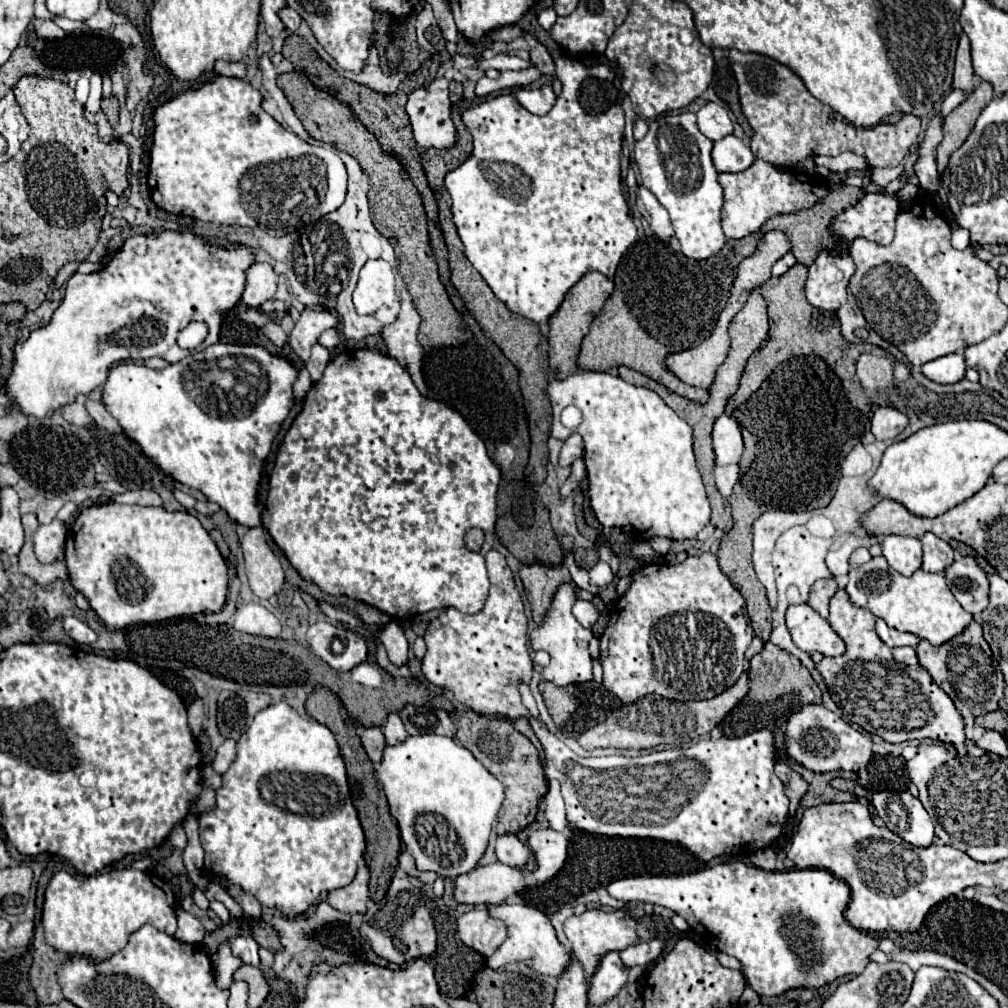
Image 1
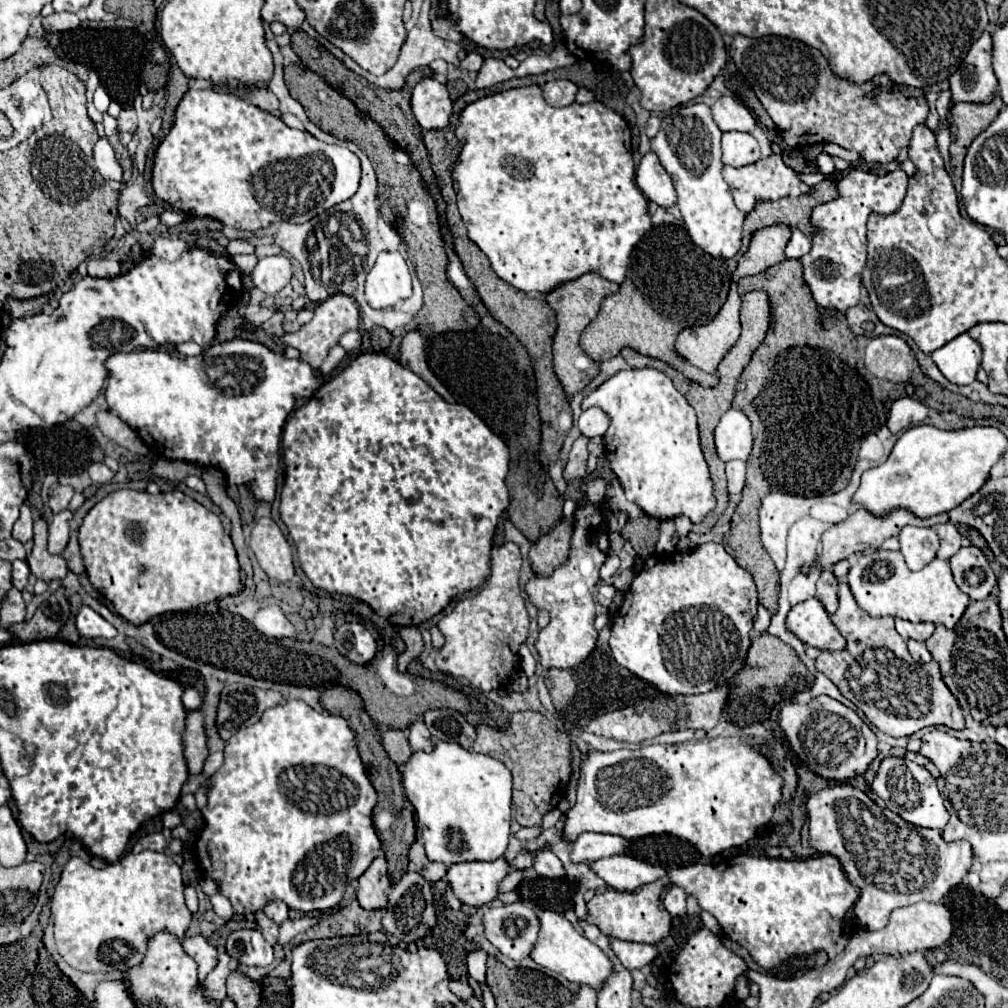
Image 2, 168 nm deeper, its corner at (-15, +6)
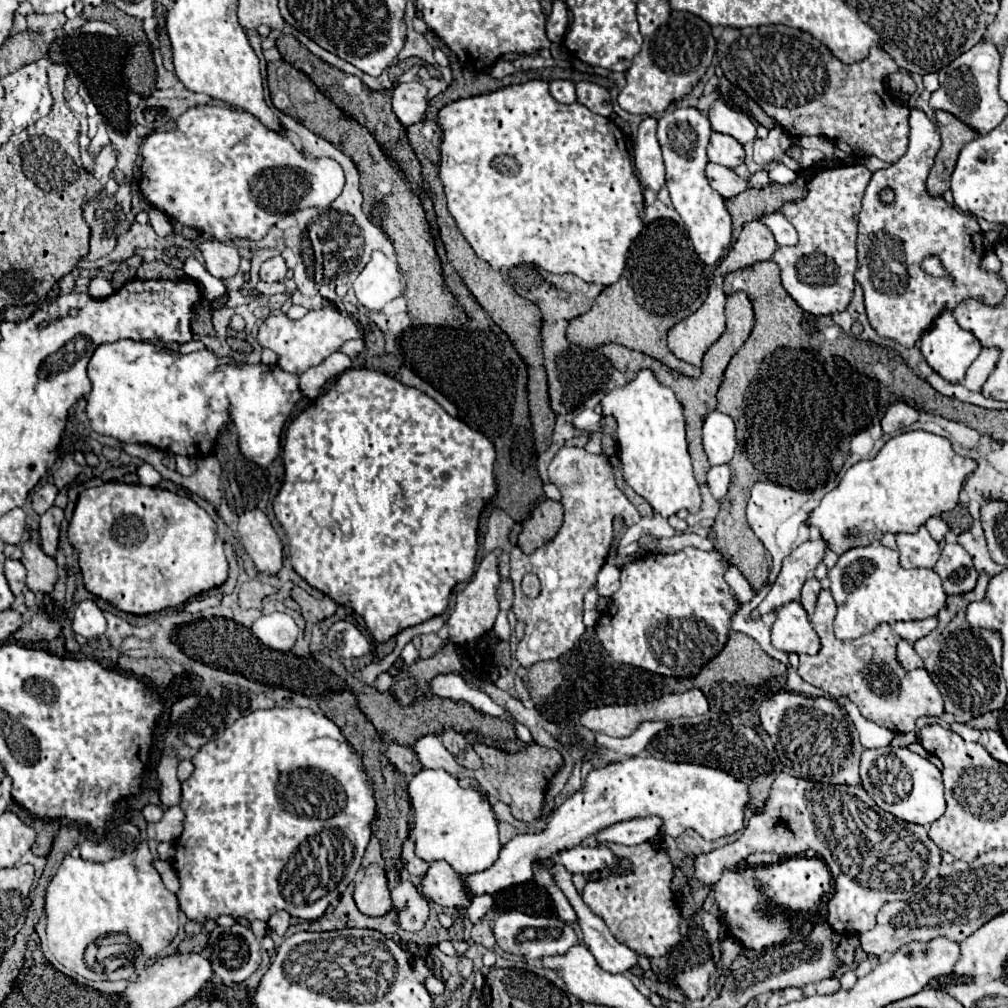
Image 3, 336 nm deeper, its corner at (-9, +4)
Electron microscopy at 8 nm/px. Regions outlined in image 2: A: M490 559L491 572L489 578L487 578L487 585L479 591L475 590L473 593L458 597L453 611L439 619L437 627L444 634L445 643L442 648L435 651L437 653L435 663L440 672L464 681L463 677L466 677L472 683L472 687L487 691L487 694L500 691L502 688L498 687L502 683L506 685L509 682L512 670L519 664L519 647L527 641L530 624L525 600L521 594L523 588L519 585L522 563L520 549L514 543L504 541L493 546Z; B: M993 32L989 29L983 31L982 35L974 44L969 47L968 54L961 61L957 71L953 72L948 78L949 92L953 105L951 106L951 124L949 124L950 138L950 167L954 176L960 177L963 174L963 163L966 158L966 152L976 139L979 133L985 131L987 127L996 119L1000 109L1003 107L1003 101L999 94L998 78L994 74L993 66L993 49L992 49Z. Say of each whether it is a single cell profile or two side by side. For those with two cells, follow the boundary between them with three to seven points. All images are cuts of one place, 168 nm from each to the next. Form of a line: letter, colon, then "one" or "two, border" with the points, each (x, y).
A: one
B: two, border (997, 94), (986, 103), (962, 101), (953, 103)

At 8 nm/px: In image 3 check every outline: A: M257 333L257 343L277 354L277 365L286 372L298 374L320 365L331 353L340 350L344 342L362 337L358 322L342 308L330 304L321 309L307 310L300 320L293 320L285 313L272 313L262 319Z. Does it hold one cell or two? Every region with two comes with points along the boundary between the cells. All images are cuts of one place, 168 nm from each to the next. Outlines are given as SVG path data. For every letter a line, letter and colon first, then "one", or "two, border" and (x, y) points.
A: one

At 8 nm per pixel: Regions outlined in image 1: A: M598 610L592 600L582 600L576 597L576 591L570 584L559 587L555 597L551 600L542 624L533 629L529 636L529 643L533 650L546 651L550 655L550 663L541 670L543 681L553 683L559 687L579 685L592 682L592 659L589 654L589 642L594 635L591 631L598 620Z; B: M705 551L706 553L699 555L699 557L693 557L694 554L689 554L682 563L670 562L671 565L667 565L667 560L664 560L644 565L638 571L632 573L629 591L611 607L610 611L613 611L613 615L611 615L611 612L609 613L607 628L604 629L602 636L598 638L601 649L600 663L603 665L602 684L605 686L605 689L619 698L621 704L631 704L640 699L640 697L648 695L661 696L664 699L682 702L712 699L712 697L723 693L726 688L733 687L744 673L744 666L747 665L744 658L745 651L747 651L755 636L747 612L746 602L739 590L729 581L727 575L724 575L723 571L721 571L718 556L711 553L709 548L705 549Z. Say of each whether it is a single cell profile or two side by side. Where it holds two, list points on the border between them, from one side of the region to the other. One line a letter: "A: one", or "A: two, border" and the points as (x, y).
A: two, border (578, 599), (572, 605), (572, 615), (582, 626), (590, 630)
B: one

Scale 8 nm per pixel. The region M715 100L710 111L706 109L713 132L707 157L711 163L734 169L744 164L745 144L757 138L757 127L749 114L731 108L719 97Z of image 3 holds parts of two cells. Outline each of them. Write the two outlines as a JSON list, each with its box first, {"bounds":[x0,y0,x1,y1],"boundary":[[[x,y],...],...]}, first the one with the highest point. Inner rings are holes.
[{"bounds":[706,97,757,146],"boundary":[[[719,97],[715,100],[710,111],[706,109],[712,132],[731,135],[742,146],[748,144],[749,141],[753,142],[757,138],[757,127],[752,122],[751,116],[731,108]]]},{"bounds":[707,132,745,169],"boundary":[[[713,132],[707,147],[709,162],[734,169],[744,164],[745,146],[731,135]]]}]

